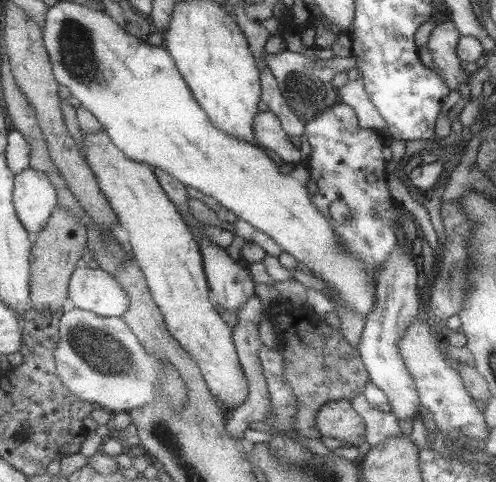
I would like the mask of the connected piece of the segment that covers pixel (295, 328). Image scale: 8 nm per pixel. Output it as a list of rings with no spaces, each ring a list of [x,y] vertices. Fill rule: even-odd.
[[[282,299],[277,305],[267,310],[268,317],[272,320],[273,332],[276,334],[276,346],[273,349],[281,353],[284,360],[284,379],[293,391],[294,399],[298,402],[295,404],[296,416],[294,416],[293,430],[299,436],[305,438],[321,438],[316,427],[315,416],[317,411],[329,401],[340,398],[349,399],[358,392],[362,392],[367,382],[368,372],[360,359],[359,351],[356,347],[351,346],[343,337],[340,331],[329,328],[324,319],[315,315],[312,309],[305,303],[302,306],[295,307],[289,302]],[[308,319],[316,320],[317,324],[309,325]]]

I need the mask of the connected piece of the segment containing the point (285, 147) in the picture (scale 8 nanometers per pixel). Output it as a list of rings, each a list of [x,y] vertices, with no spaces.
[[[268,110],[257,112],[251,130],[253,130],[253,136],[257,139],[258,144],[275,152],[285,163],[296,165],[302,162],[299,149],[291,145],[289,136],[281,129],[275,114],[271,114]]]

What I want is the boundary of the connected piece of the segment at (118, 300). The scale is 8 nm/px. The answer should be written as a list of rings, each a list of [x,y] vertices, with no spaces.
[[[81,264],[78,270],[72,274],[70,305],[94,312],[97,316],[118,317],[128,310],[128,296],[115,277],[99,268],[93,270],[93,268]]]

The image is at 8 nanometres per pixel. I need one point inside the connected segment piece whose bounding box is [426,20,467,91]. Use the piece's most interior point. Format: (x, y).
(443, 39)

